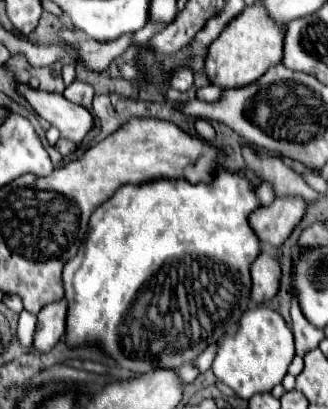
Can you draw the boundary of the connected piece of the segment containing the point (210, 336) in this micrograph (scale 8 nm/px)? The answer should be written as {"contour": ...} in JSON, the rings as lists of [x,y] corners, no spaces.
{"contour":[[[217,167],[213,177],[211,183],[197,185],[185,179],[123,185],[93,211],[93,225],[89,223],[85,243],[63,269],[65,297],[69,301],[69,345],[97,343],[123,369],[135,373],[149,373],[155,367],[177,369],[193,361],[207,345],[219,341],[227,325],[241,319],[251,307],[249,269],[261,251],[259,237],[249,225],[249,215],[261,203],[255,195],[255,185],[245,175]]]}

